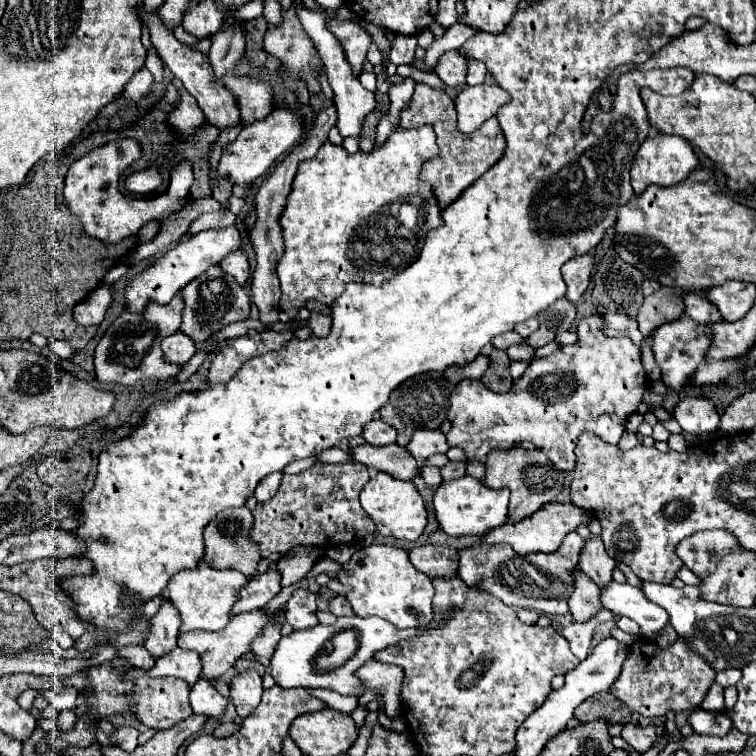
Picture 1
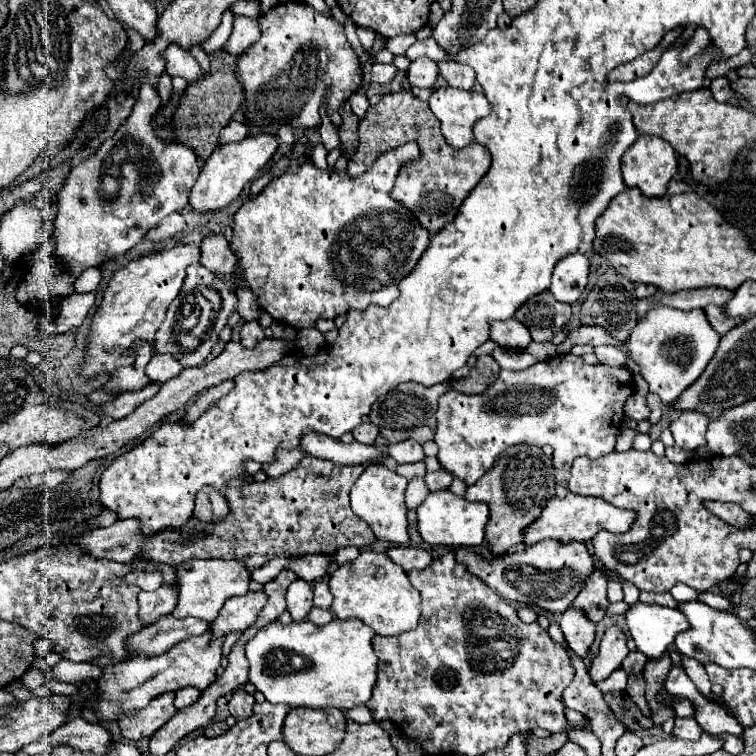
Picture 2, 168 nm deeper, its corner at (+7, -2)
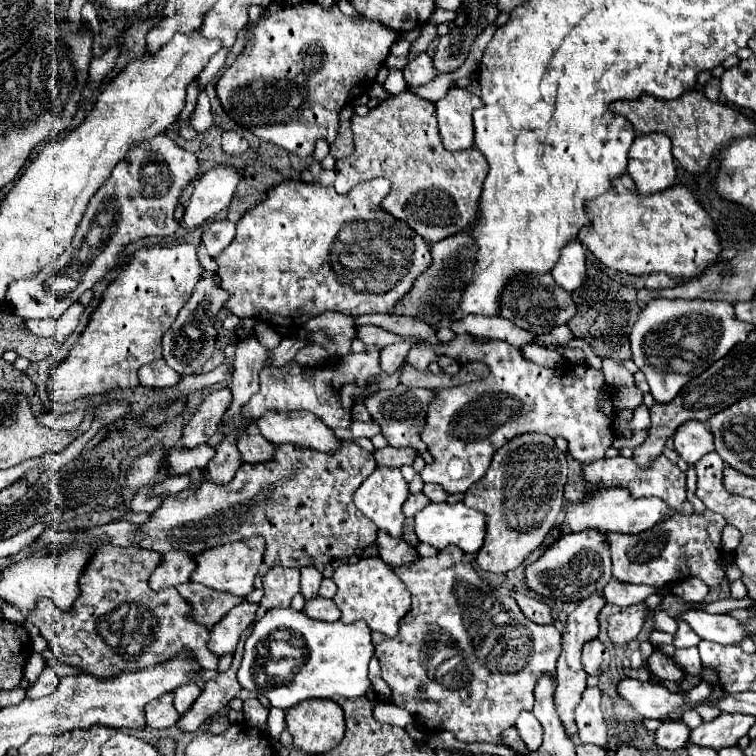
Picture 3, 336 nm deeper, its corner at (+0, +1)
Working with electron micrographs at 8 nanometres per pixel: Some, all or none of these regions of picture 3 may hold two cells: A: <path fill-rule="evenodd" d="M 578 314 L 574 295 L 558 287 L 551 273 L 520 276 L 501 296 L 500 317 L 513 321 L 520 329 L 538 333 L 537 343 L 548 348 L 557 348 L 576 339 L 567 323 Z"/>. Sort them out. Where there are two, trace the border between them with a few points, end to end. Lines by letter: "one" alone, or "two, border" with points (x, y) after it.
A: two, border (566, 324), (557, 325), (551, 330), (538, 335)

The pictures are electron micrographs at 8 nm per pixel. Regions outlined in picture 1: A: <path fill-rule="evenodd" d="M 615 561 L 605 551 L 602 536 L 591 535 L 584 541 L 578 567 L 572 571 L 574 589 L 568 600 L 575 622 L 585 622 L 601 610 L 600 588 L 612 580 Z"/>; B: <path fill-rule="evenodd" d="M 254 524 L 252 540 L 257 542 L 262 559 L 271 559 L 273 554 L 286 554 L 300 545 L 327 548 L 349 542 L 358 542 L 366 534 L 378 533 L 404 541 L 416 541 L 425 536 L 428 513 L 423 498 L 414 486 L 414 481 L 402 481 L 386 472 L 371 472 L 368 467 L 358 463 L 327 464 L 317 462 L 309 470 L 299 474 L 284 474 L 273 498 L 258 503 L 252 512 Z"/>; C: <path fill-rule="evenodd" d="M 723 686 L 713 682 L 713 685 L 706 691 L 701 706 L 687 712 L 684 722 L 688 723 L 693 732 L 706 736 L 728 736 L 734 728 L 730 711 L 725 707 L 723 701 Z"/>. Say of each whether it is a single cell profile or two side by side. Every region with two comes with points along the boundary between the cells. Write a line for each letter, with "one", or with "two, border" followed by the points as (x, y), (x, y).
A: two, border (577, 567), (588, 577), (599, 588)
B: two, border (371, 472), (360, 489), (359, 503), (373, 523), (376, 532)
C: two, border (700, 707), (711, 712), (727, 711)

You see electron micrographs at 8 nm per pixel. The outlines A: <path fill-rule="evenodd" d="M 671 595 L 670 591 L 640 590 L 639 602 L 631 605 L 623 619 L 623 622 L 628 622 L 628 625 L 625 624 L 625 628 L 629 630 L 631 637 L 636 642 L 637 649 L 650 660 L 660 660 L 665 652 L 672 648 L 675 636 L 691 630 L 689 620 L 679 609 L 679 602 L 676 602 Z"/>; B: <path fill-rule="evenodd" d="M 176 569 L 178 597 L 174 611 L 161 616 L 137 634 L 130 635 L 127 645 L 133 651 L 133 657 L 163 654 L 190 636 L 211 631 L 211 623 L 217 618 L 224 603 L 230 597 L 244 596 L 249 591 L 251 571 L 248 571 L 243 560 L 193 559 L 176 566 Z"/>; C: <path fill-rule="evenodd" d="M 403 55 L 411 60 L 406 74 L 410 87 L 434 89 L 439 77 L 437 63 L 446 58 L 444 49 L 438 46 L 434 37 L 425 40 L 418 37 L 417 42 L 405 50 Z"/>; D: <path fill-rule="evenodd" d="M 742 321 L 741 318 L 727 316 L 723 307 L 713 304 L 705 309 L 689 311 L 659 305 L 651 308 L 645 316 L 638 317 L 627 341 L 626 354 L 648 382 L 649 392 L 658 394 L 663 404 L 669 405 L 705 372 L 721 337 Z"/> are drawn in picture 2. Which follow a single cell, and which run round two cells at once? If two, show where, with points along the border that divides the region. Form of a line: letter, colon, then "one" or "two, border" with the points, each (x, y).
A: two, border (639, 601), (659, 605), (678, 608)
B: two, border (171, 612), (179, 618), (191, 615), (210, 623)
C: two, border (411, 61), (420, 56), (427, 56), (437, 62)
D: two, border (705, 309), (707, 320), (721, 336)

